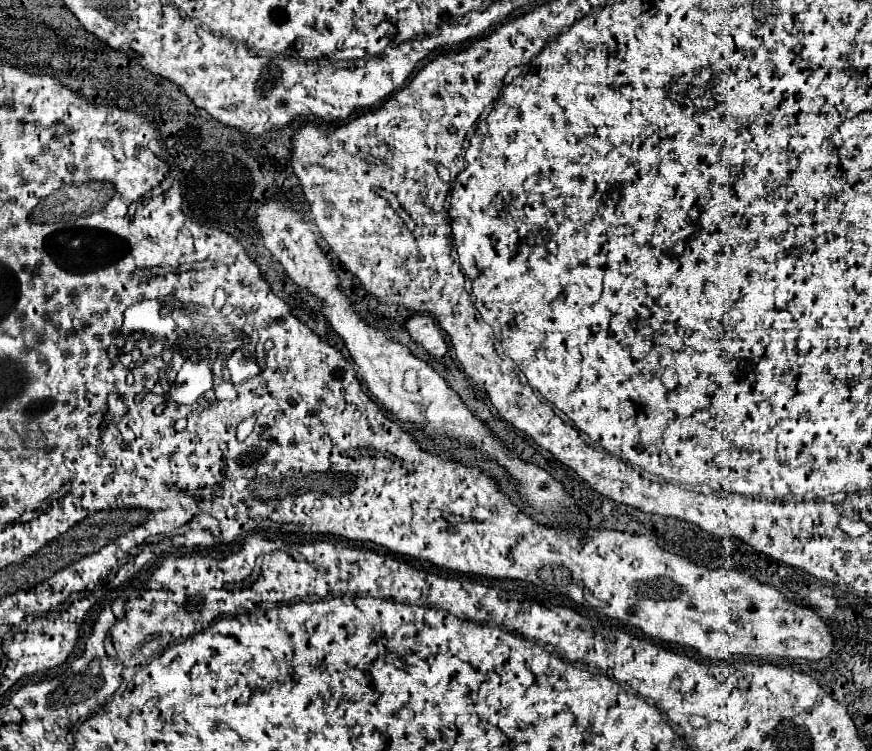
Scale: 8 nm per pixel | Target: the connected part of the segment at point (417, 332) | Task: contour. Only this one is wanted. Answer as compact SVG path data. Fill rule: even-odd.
M414 315L404 323L404 329L408 335L422 345L430 355L434 357L444 357L448 351L448 345L444 341L444 335L440 333L438 325L430 315Z

